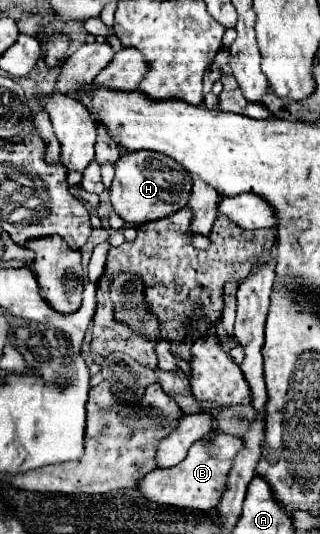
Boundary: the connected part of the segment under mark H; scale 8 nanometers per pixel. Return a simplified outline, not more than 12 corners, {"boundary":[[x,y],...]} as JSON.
{"boundary":[[156,151],[124,153],[114,211],[144,223],[180,211],[192,177]]}

